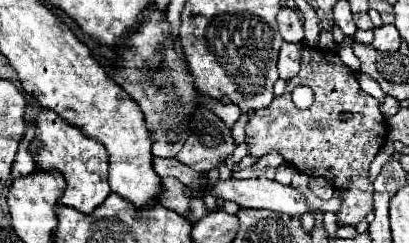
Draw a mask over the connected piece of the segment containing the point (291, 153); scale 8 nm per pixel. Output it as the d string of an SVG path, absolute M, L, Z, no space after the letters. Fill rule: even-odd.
M301 43L301 71L287 81L285 93L275 97L269 107L257 109L245 127L249 155L263 157L277 151L299 173L327 179L341 199L339 223L357 225L373 211L369 165L387 141L387 125L379 107L379 101L359 87L357 73L341 61L337 51ZM297 85L309 85L315 91L315 103L307 111L297 109L291 101L291 91Z

